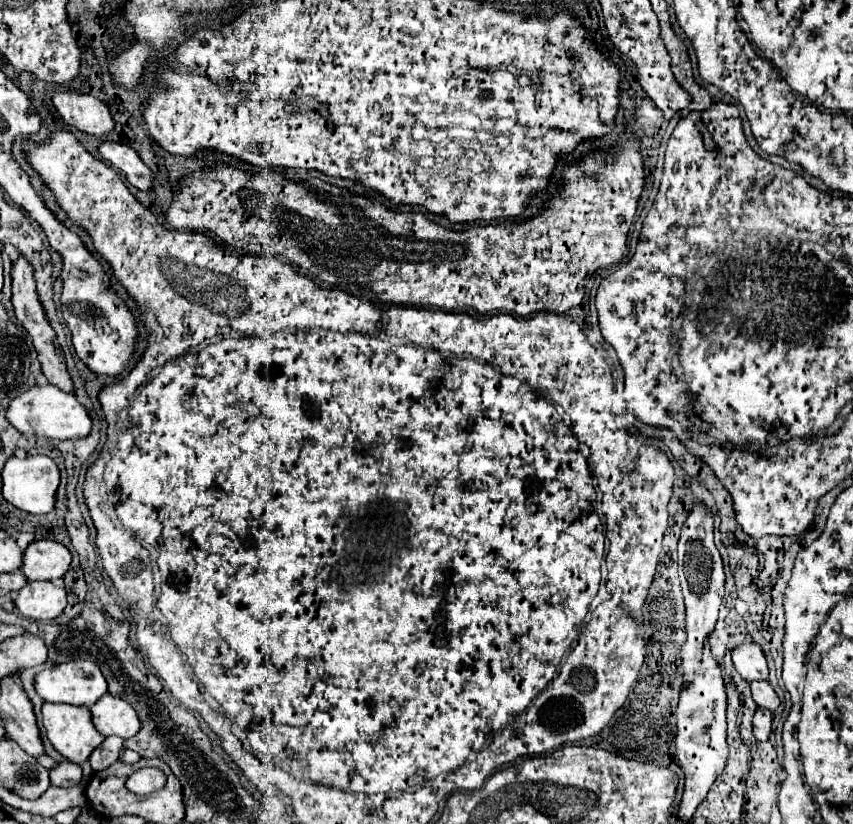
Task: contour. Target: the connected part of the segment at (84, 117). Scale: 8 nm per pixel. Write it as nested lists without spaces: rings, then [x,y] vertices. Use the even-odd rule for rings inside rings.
[[[61,92],[59,96],[53,96],[53,104],[69,126],[75,126],[85,134],[101,138],[115,130],[109,108],[89,94]]]

